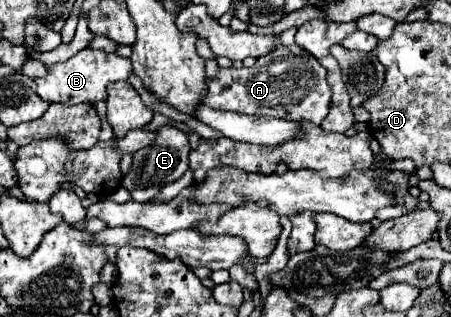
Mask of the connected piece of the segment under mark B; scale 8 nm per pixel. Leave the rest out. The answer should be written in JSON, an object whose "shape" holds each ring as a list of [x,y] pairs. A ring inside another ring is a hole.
{"shape":[[[81,50],[77,56],[61,62],[47,66],[47,74],[41,78],[35,78],[37,82],[37,94],[45,102],[59,102],[65,106],[73,106],[79,102],[99,102],[105,100],[107,92],[105,86],[109,82],[121,82],[127,80],[129,74],[133,74],[133,66],[129,58],[121,58],[117,54],[107,54],[103,50]]]}

